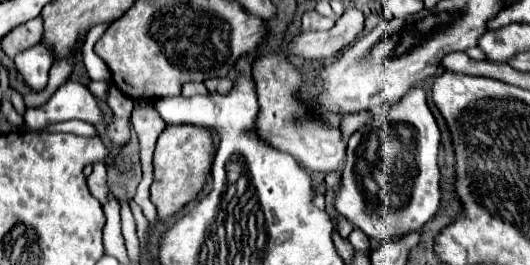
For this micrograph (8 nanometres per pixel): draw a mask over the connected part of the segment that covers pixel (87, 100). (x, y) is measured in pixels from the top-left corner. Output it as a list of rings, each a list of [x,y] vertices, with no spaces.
[[[66,80],[52,98],[40,108],[28,108],[24,114],[30,130],[44,130],[50,124],[66,120],[84,120],[90,124],[104,122],[98,98],[80,82]]]

